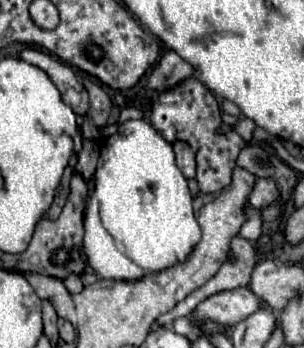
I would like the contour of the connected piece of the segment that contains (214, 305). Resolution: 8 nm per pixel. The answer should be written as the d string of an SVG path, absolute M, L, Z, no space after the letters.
M245 286L217 292L203 300L189 316L193 326L201 326L205 322L217 322L223 326L235 326L239 320L245 320L261 306L261 300Z

